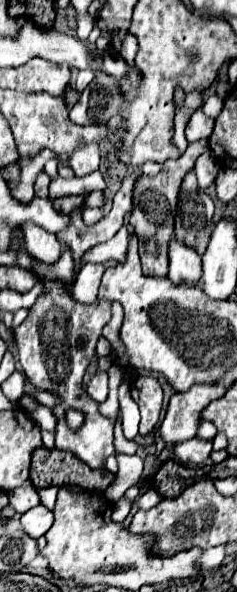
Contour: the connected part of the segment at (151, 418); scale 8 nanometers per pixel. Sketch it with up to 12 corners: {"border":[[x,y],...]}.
{"border":[[140,376],[130,392],[142,414],[140,436],[159,420],[164,397],[156,378]]}

